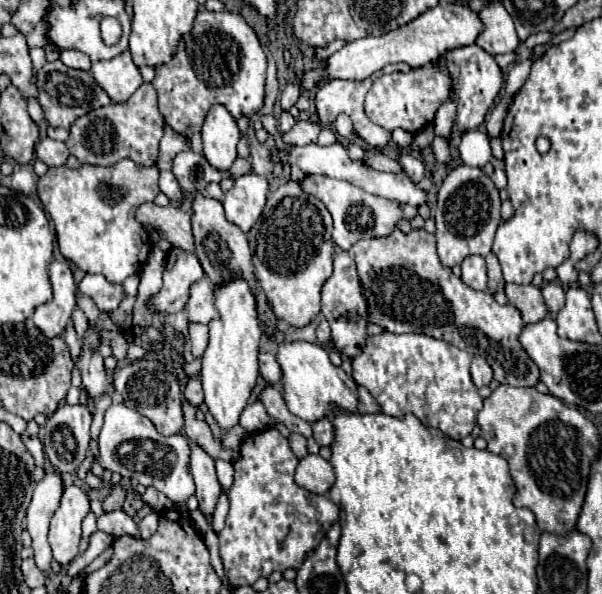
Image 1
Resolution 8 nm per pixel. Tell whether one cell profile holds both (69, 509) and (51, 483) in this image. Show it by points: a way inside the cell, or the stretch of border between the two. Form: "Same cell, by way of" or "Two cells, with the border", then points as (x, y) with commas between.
Two cells, with the border (53, 560), (51, 546), (48, 542), (49, 527), (52, 516), (60, 505), (63, 489), (65, 488)

